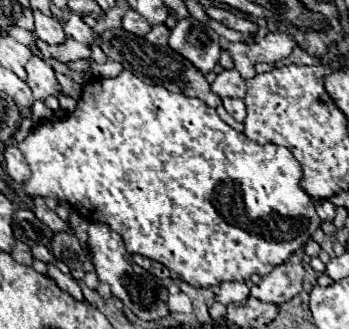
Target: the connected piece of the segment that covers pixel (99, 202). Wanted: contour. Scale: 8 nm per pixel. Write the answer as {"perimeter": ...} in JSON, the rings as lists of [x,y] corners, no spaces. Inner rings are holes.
{"perimeter":[[[122,70],[116,78],[104,80],[104,78],[94,78],[92,82],[88,82],[82,88],[80,100],[76,104],[76,110],[66,116],[66,118],[58,118],[58,120],[48,120],[42,122],[40,126],[36,126],[36,130],[32,130],[22,142],[18,142],[20,152],[24,154],[32,176],[22,184],[24,192],[28,196],[50,196],[56,200],[66,200],[68,204],[74,206],[74,210],[84,216],[90,222],[102,222],[108,224],[112,230],[116,230],[126,244],[126,250],[130,254],[142,254],[150,260],[156,260],[160,264],[164,264],[168,270],[176,272],[180,276],[180,280],[188,282],[190,286],[196,288],[212,288],[218,286],[226,280],[236,280],[236,282],[246,282],[250,280],[252,274],[258,276],[266,276],[268,270],[272,270],[278,264],[284,264],[298,248],[302,248],[312,234],[320,228],[322,220],[318,218],[316,210],[314,210],[314,200],[312,196],[308,196],[304,192],[304,188],[300,188],[300,180],[302,180],[302,168],[300,162],[292,156],[292,152],[288,148],[276,146],[276,144],[256,144],[250,138],[246,138],[242,132],[236,132],[232,126],[228,126],[214,108],[206,106],[202,100],[198,98],[190,98],[184,94],[172,94],[162,86],[154,86],[154,84],[144,84],[140,78],[136,78],[132,72]],[[242,200],[242,208],[238,208],[236,214],[232,214],[230,204],[234,204]],[[232,216],[240,216],[246,218],[246,224],[238,224],[232,222]]]}

